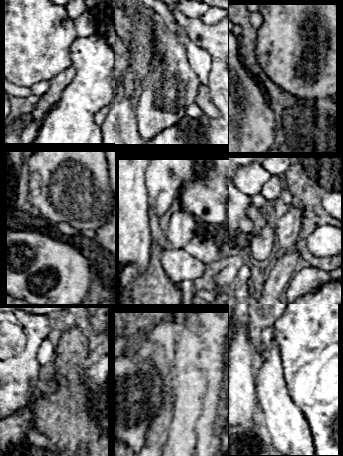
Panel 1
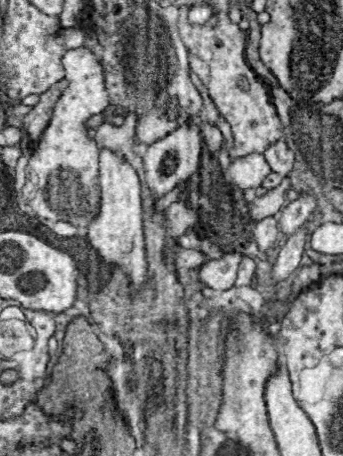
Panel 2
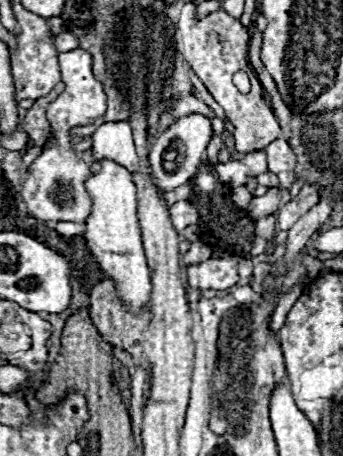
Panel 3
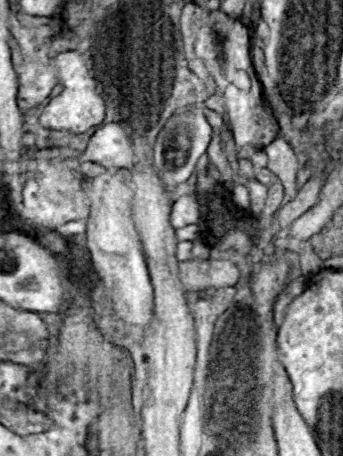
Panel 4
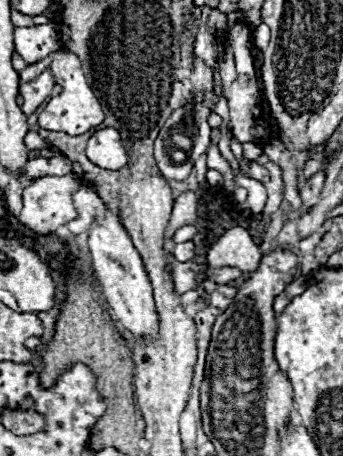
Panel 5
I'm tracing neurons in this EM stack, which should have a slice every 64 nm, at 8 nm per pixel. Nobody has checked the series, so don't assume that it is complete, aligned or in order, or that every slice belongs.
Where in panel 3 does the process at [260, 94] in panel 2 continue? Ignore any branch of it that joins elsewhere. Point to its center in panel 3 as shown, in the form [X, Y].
[216, 47]

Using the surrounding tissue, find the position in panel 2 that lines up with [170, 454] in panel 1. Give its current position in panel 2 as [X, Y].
[171, 445]

